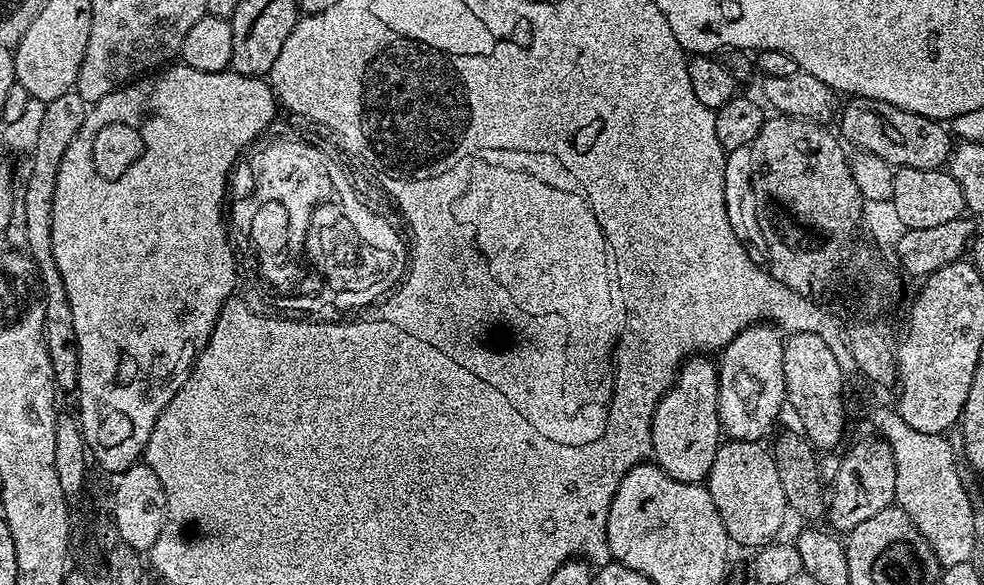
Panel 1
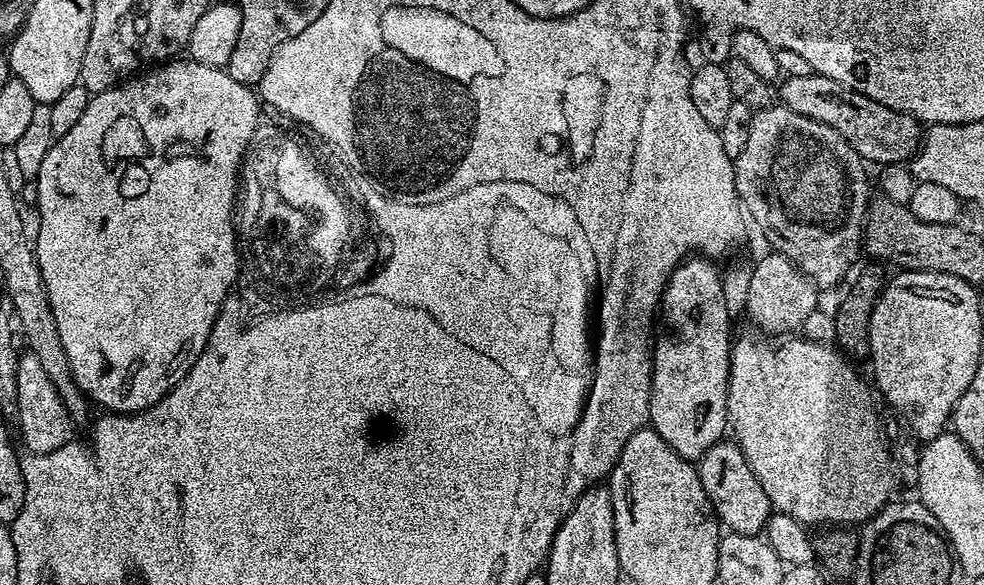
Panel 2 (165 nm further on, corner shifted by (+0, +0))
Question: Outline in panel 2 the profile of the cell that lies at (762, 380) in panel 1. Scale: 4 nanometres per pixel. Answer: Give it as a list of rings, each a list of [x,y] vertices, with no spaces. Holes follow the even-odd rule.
[[[769,251],[769,256],[751,265],[747,318],[753,320],[764,334],[792,334],[799,329],[806,314],[817,311],[818,288],[787,260],[782,253]]]

